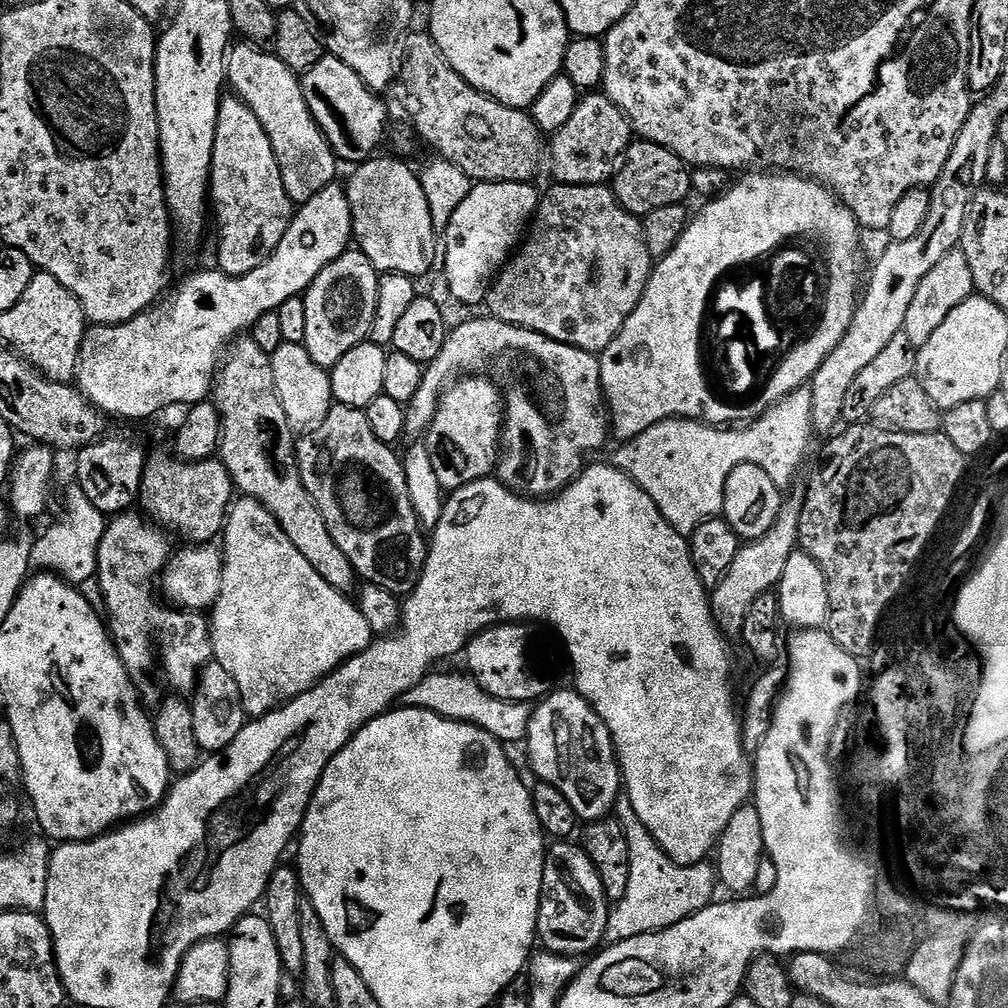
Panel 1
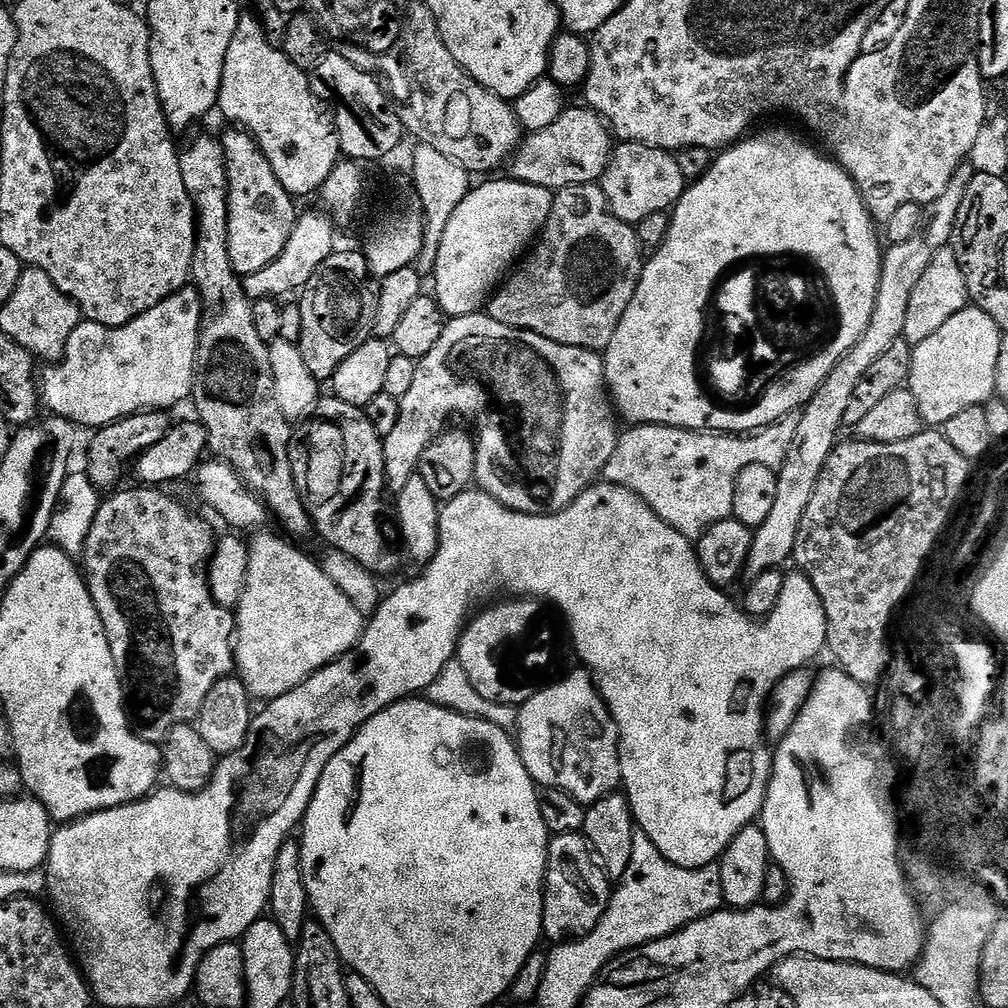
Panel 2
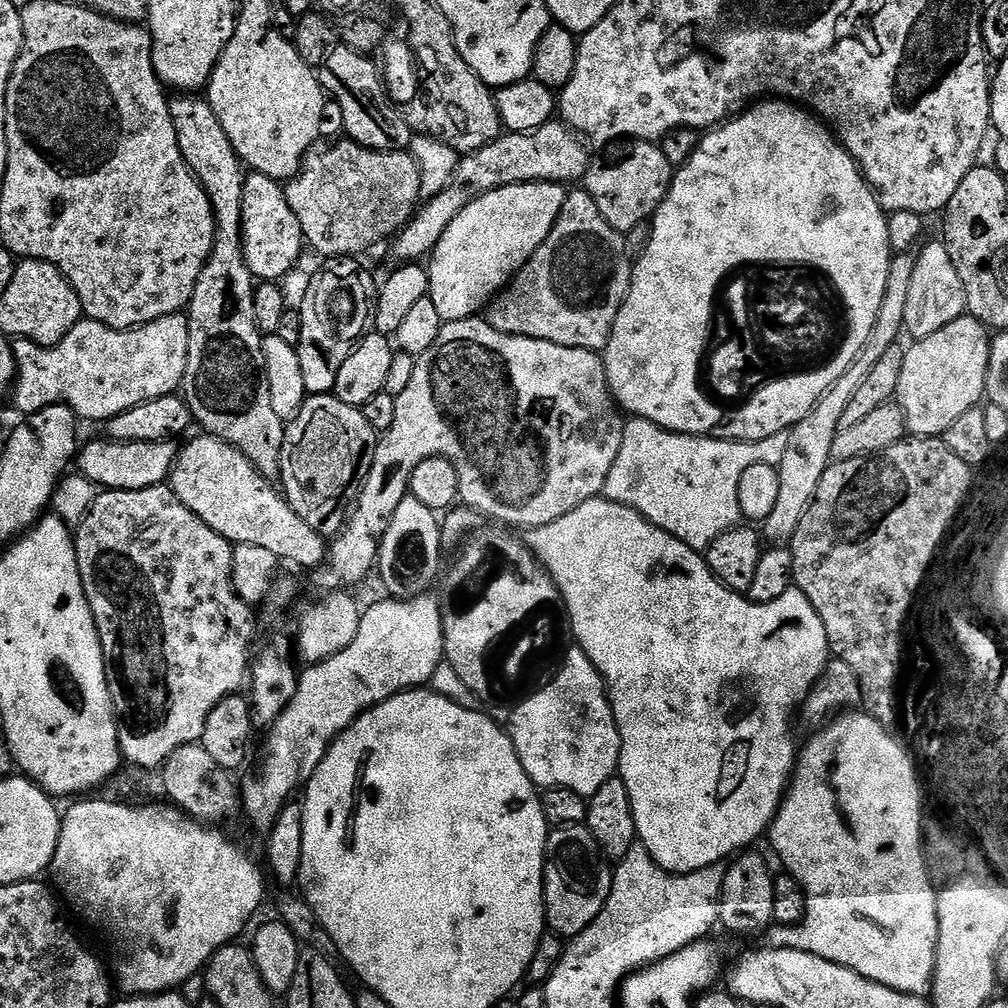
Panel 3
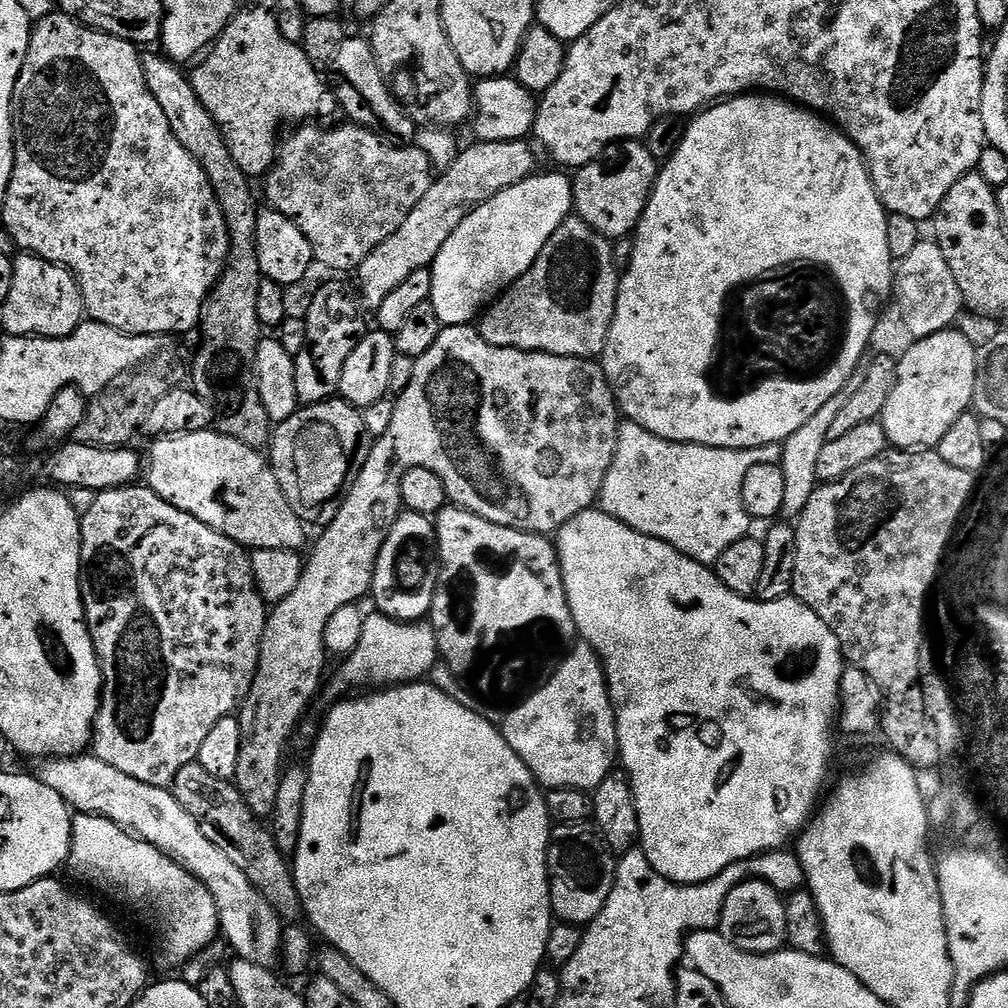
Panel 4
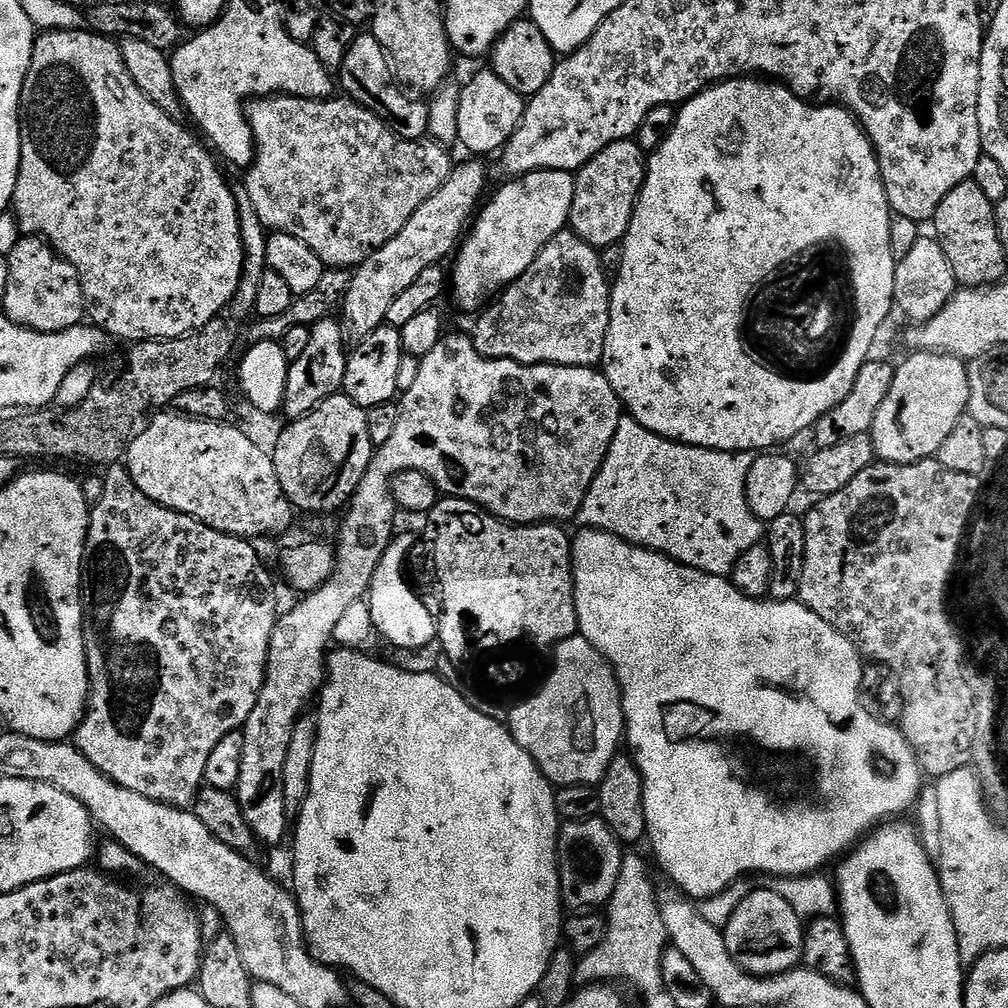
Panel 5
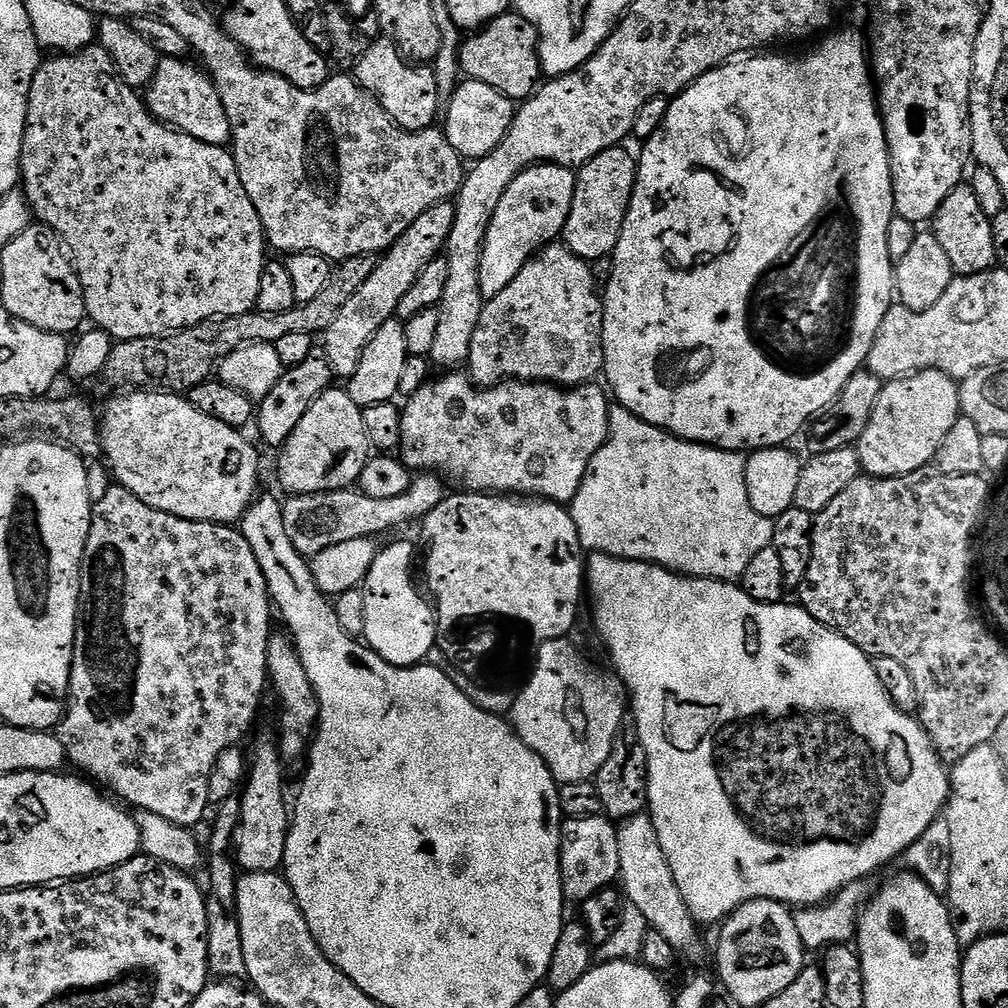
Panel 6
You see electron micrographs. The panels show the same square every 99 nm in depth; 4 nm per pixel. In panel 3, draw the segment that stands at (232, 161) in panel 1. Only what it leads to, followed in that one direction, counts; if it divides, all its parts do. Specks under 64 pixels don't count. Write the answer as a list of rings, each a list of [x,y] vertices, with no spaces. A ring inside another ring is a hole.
[[[249,171],[244,177],[244,193],[242,194],[242,242],[244,243],[244,261],[246,266],[252,272],[253,277],[260,282],[280,282],[283,276],[295,266],[300,260],[300,255],[306,252],[306,241],[302,234],[302,226],[298,226],[298,218],[294,214],[294,210],[290,210],[290,202],[286,202],[286,194],[284,193],[285,185],[281,181],[274,178],[266,178],[266,174],[258,174]]]

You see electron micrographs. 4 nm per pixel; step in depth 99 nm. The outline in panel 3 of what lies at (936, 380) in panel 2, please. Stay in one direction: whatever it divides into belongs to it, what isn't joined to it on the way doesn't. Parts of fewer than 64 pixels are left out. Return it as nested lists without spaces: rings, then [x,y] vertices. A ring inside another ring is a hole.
[[[965,314],[938,330],[938,334],[930,334],[930,338],[922,338],[911,346],[904,354],[895,403],[904,415],[905,429],[913,437],[940,438],[961,414],[985,399],[990,332],[982,321]]]

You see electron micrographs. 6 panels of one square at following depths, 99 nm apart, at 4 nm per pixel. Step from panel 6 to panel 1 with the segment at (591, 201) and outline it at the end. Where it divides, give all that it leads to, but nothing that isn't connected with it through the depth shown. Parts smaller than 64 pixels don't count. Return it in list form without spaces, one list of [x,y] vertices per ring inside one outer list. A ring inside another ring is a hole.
[[[637,139],[629,144],[618,167],[610,187],[616,194],[616,200],[630,215],[643,218],[649,216],[658,206],[684,204],[692,189],[692,173],[678,154],[666,150],[649,140]]]

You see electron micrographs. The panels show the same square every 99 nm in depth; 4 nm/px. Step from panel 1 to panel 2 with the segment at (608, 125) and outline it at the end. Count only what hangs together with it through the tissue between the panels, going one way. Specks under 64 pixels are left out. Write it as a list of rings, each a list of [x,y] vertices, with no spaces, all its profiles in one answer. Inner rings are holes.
[[[587,106],[580,108],[565,107],[564,112],[546,130],[529,132],[521,139],[516,153],[511,158],[511,179],[518,182],[526,182],[530,186],[542,186],[559,190],[566,186],[578,186],[579,184],[594,184],[603,176],[606,166],[612,157],[614,147],[614,136],[610,131],[605,119],[599,112]]]

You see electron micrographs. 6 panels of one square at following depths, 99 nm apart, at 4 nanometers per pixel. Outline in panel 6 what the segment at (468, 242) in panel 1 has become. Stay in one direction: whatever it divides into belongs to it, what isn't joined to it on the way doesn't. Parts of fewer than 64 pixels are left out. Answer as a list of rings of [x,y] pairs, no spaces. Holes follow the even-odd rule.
[[[534,164],[510,182],[486,230],[480,263],[480,292],[485,298],[502,294],[502,290],[518,278],[522,266],[526,266],[541,248],[547,248],[563,233],[574,202],[575,185],[576,172],[557,164]]]

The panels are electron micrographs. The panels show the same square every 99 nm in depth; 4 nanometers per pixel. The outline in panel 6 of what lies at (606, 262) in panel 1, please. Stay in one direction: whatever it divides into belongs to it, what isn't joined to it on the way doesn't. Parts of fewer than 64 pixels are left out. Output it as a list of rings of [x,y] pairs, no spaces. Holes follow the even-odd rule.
[[[553,242],[547,248],[541,248],[528,261],[526,266],[522,266],[518,278],[514,278],[514,282],[510,282],[510,286],[506,286],[506,290],[502,290],[502,294],[491,297],[485,303],[482,314],[478,318],[478,326],[474,330],[474,342],[470,342],[470,354],[466,361],[467,371],[470,373],[471,379],[480,386],[499,384],[502,380],[530,380],[542,384],[555,384],[557,386],[579,386],[595,381],[601,375],[604,366],[604,347],[602,346],[603,321],[604,301],[592,277],[591,263],[578,258],[578,254],[574,254],[568,248],[565,248],[563,243]]]

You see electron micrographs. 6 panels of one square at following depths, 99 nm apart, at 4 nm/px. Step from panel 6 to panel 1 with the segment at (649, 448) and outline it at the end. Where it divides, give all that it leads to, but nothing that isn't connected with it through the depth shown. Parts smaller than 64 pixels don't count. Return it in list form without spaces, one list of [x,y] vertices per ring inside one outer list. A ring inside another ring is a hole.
[[[800,387],[796,392],[791,392],[786,398],[782,398],[777,404],[765,407],[757,415],[756,419],[751,421],[747,426],[713,426],[698,420],[663,420],[654,426],[650,426],[650,430],[646,430],[642,434],[638,434],[632,440],[625,440],[619,445],[620,449],[616,452],[614,463],[617,468],[630,477],[635,484],[638,485],[646,494],[650,494],[650,498],[654,502],[654,506],[658,506],[658,510],[662,514],[662,518],[666,518],[666,522],[670,522],[670,526],[674,526],[674,530],[685,534],[691,534],[695,528],[702,522],[707,520],[715,520],[723,513],[724,495],[726,494],[726,478],[730,478],[730,474],[739,464],[753,464],[762,470],[766,470],[766,474],[770,474],[770,482],[774,482],[774,486],[778,486],[782,490],[788,490],[788,487],[796,480],[796,475],[800,472],[800,467],[804,464],[804,459],[808,456],[808,447],[812,444],[812,436],[814,437],[814,429],[812,426],[812,393],[807,387]]]

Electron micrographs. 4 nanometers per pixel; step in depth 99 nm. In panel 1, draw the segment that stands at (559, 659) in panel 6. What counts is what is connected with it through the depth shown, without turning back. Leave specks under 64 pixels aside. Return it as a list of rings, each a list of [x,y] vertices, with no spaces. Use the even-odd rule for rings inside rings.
[[[568,688],[562,689],[561,692],[549,691],[548,695],[532,708],[526,739],[528,760],[536,767],[539,779],[543,783],[554,786],[562,790],[562,794],[566,794],[566,799],[570,801],[570,806],[574,806],[581,821],[602,820],[615,809],[616,802],[622,795],[620,761],[616,758],[616,748],[612,744],[612,735],[604,724],[604,719],[581,698],[579,692]]]

